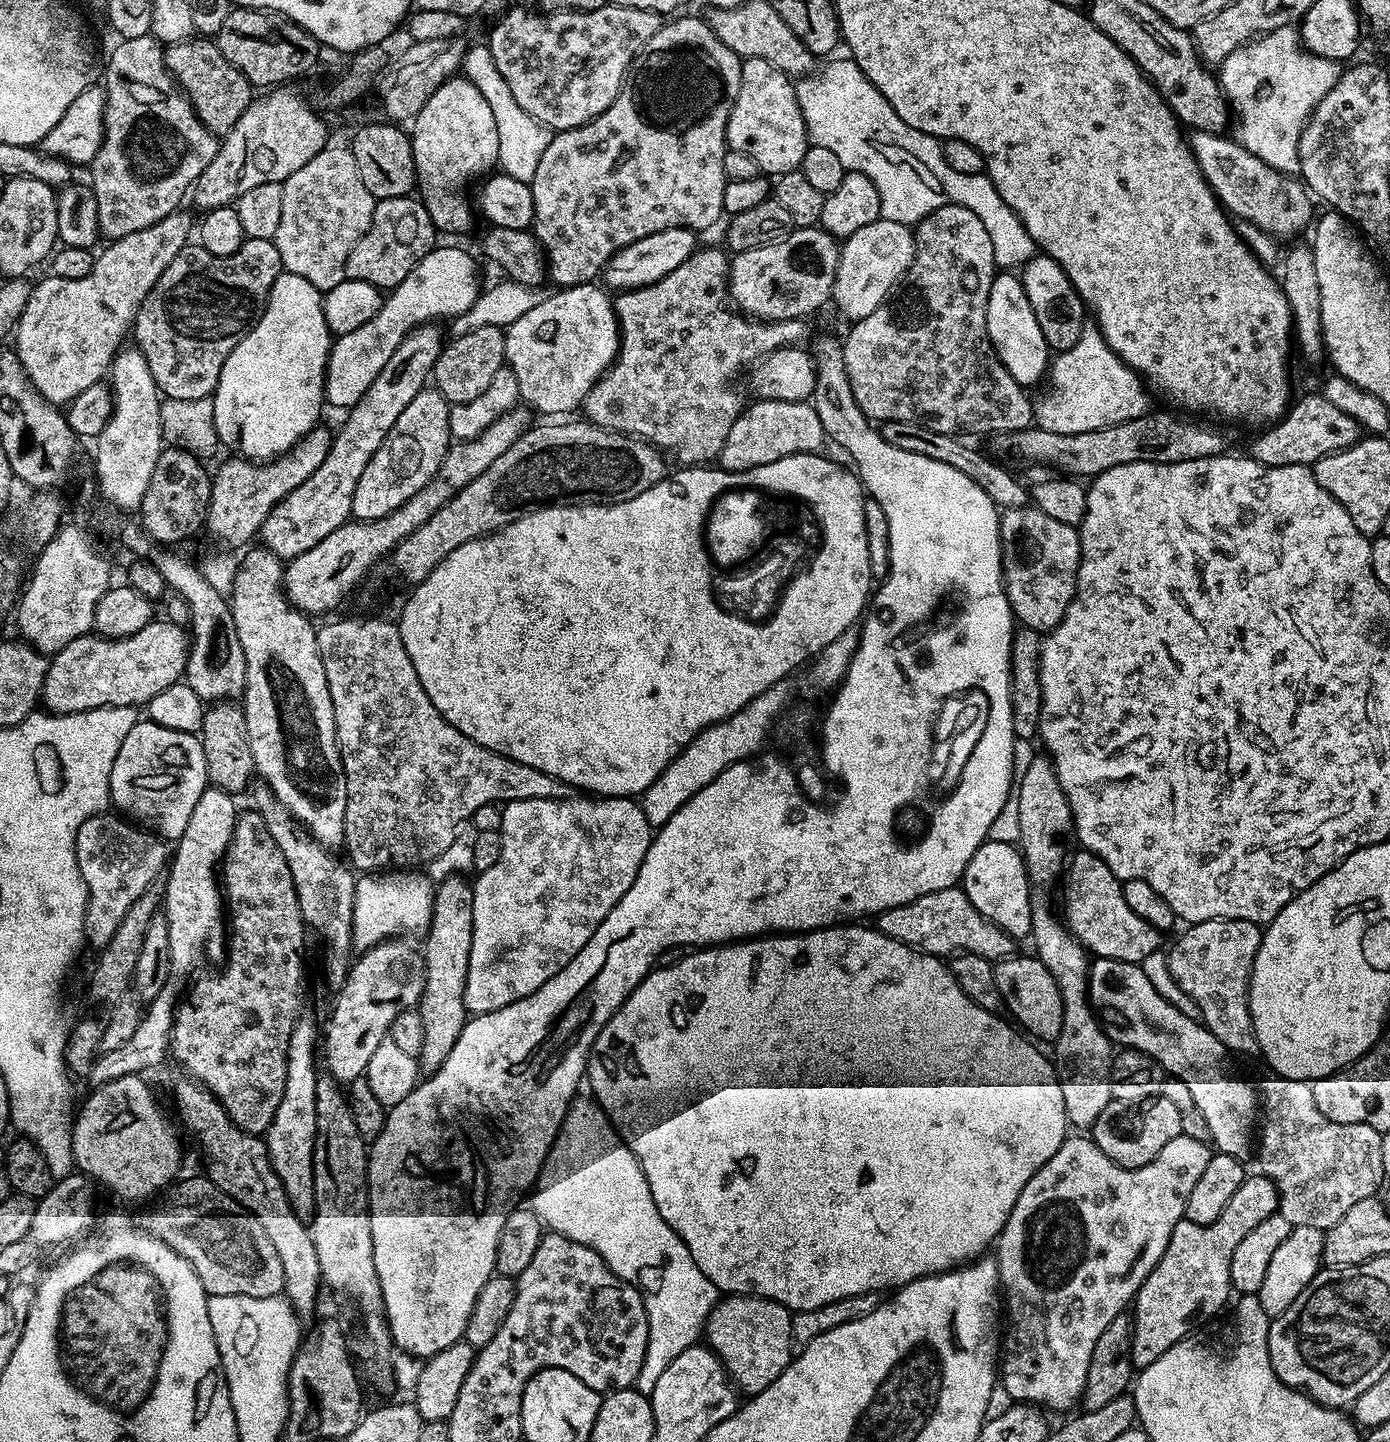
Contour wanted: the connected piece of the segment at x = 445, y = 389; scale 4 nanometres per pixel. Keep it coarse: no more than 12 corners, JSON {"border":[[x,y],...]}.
{"border":[[503,328],[445,343],[432,368],[449,405],[478,398],[505,367]]}

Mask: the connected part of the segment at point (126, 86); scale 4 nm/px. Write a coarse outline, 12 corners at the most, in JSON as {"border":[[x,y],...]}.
{"border":[[151,34],[102,72],[109,241],[177,211],[221,141]]}

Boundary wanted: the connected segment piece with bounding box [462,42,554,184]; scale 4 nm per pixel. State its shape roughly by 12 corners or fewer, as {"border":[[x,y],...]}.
{"border":[[480,42],[463,75],[498,122],[498,168],[532,183],[554,132],[508,92]]}

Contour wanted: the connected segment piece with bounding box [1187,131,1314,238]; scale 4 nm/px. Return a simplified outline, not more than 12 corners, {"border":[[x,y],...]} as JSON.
{"border":[[1227,135],[1187,137],[1216,199],[1273,238],[1313,223],[1299,179]]}

